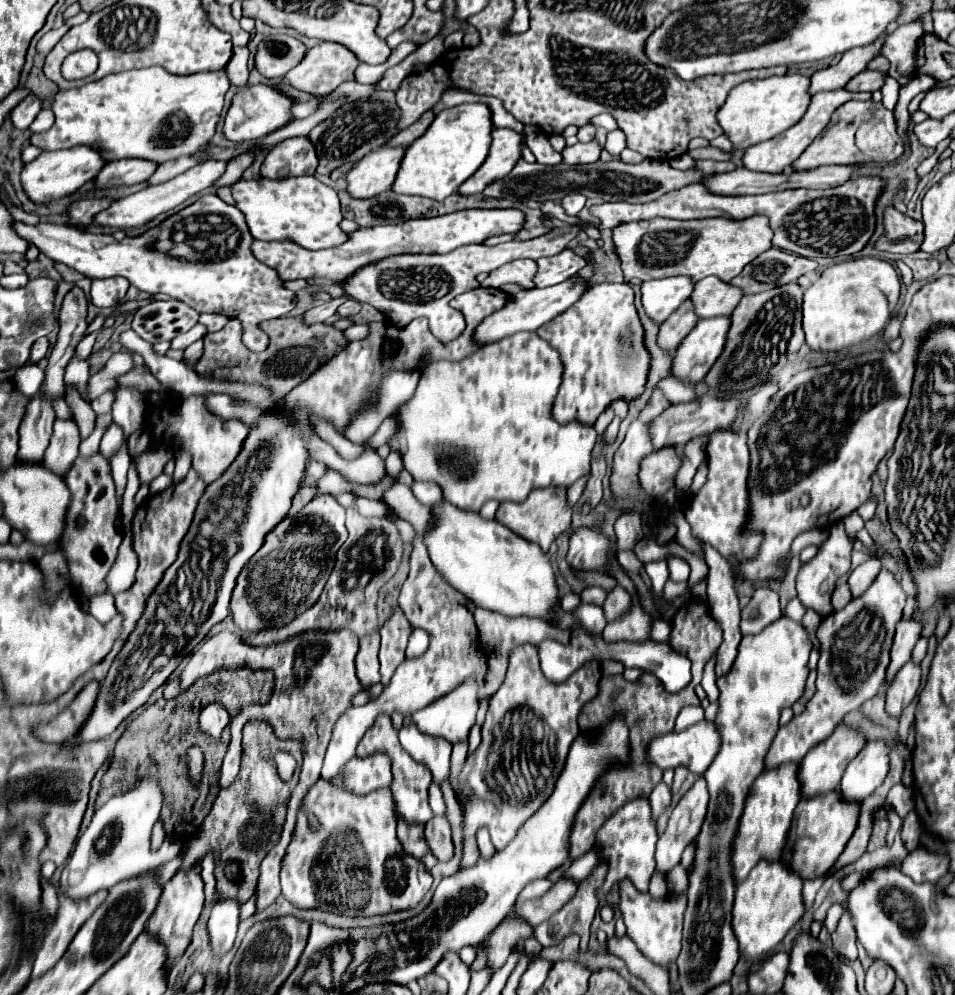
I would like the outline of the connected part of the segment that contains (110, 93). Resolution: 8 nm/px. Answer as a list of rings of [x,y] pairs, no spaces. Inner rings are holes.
[[[151,66],[111,74],[81,88],[59,90],[53,104],[55,124],[47,132],[33,134],[31,144],[43,152],[89,146],[101,154],[103,162],[141,158],[165,164],[179,156],[193,156],[211,144],[227,90],[225,70],[175,76],[159,66]]]

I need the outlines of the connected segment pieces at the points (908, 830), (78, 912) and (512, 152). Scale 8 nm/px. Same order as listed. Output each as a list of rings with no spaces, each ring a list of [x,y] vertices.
[[[911,810],[911,812],[905,816],[905,820],[903,820],[903,832],[901,832],[901,838],[903,838],[903,842],[905,842],[905,846],[907,846],[909,852],[919,846],[919,836],[921,836],[921,832],[923,832],[921,820],[919,820],[917,812]]]
[[[58,867],[52,877],[52,884],[57,889],[58,908],[57,920],[49,934],[45,935],[41,948],[35,953],[31,978],[38,978],[50,970],[58,962],[59,958],[65,954],[69,942],[81,928],[81,924],[95,912],[95,908],[107,898],[107,890],[99,890],[87,900],[79,902],[69,902],[59,894],[59,878],[62,867]]]
[[[499,128],[491,132],[491,148],[481,168],[463,182],[459,194],[479,194],[491,182],[505,178],[521,158],[521,136],[515,130]]]

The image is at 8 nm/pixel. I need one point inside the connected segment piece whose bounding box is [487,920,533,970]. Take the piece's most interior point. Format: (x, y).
(502, 942)

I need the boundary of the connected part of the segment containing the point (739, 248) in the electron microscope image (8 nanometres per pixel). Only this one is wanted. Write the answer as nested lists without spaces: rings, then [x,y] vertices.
[[[751,216],[745,220],[705,218],[705,220],[671,220],[653,218],[647,222],[629,222],[613,228],[613,242],[621,258],[625,280],[637,278],[641,282],[669,276],[689,276],[699,282],[705,276],[717,276],[723,282],[735,278],[751,260],[771,248],[773,232],[765,216]]]

